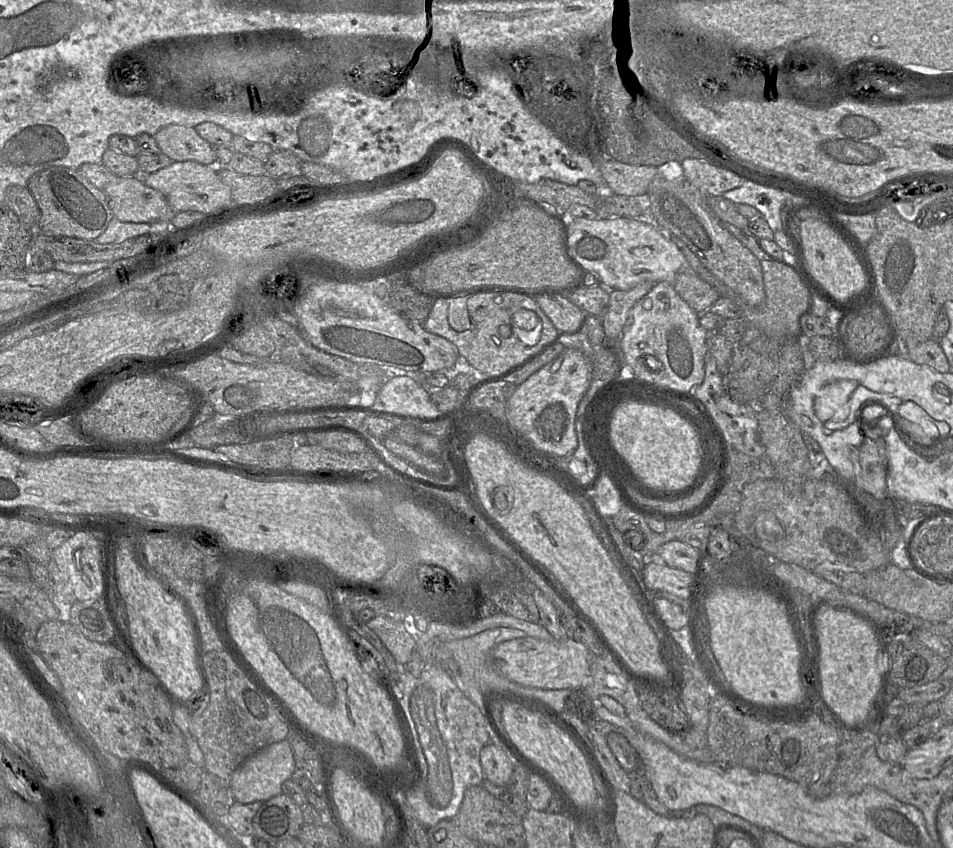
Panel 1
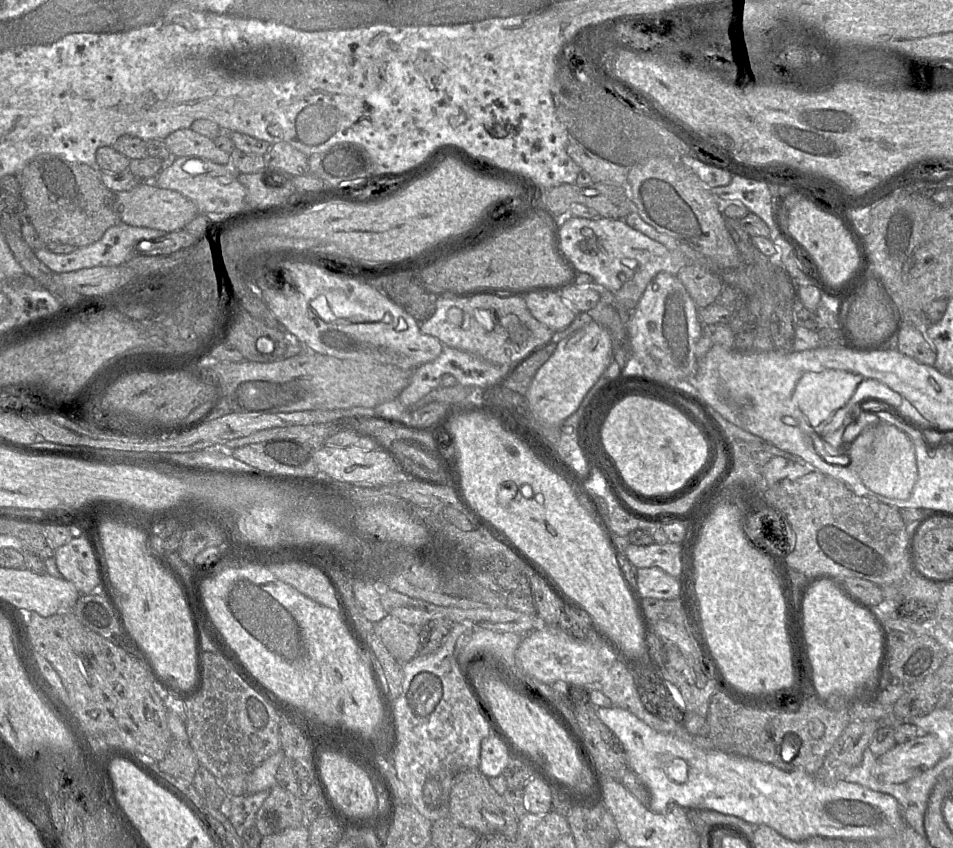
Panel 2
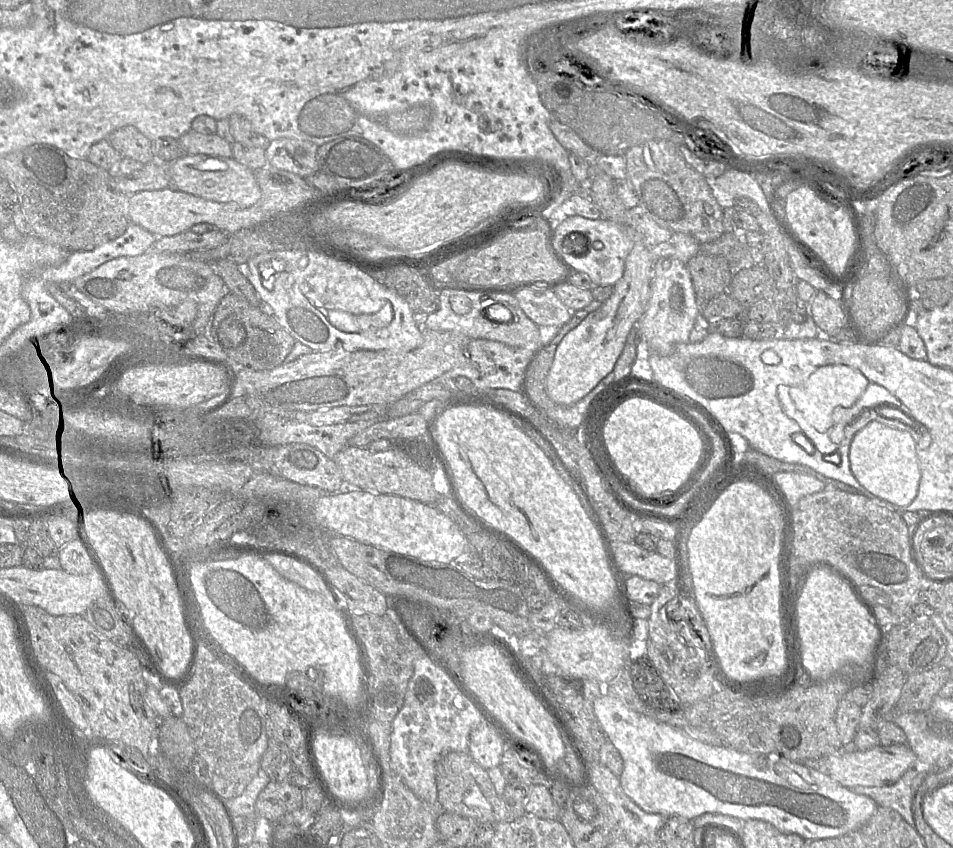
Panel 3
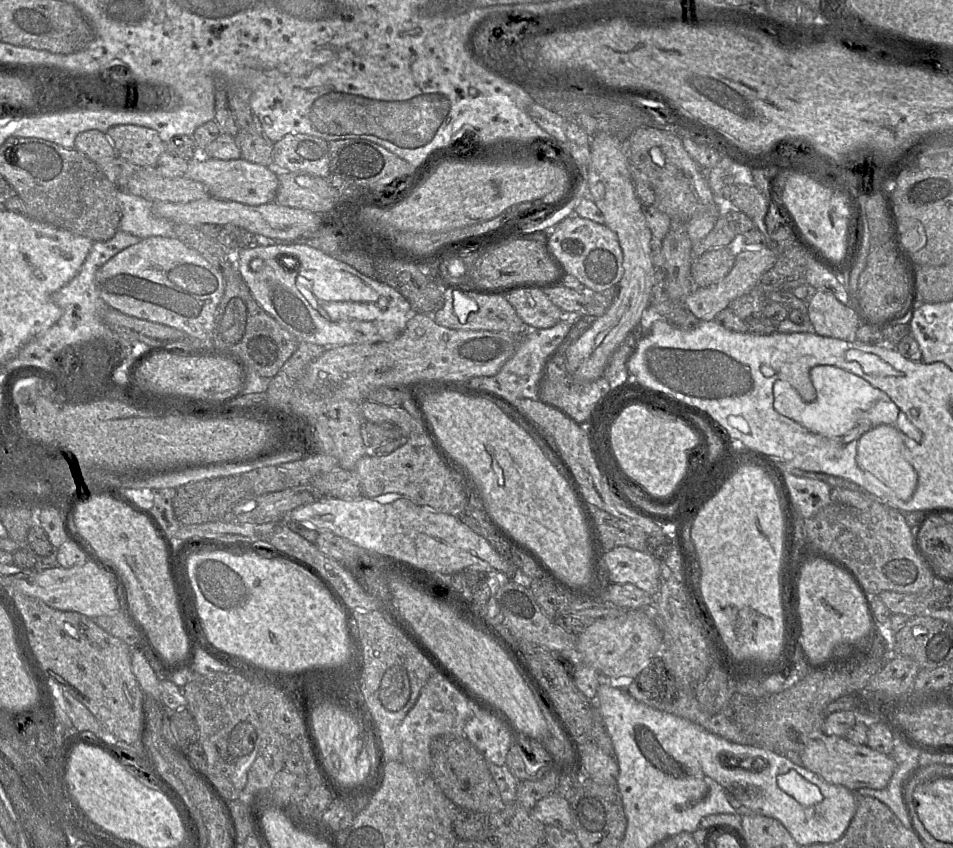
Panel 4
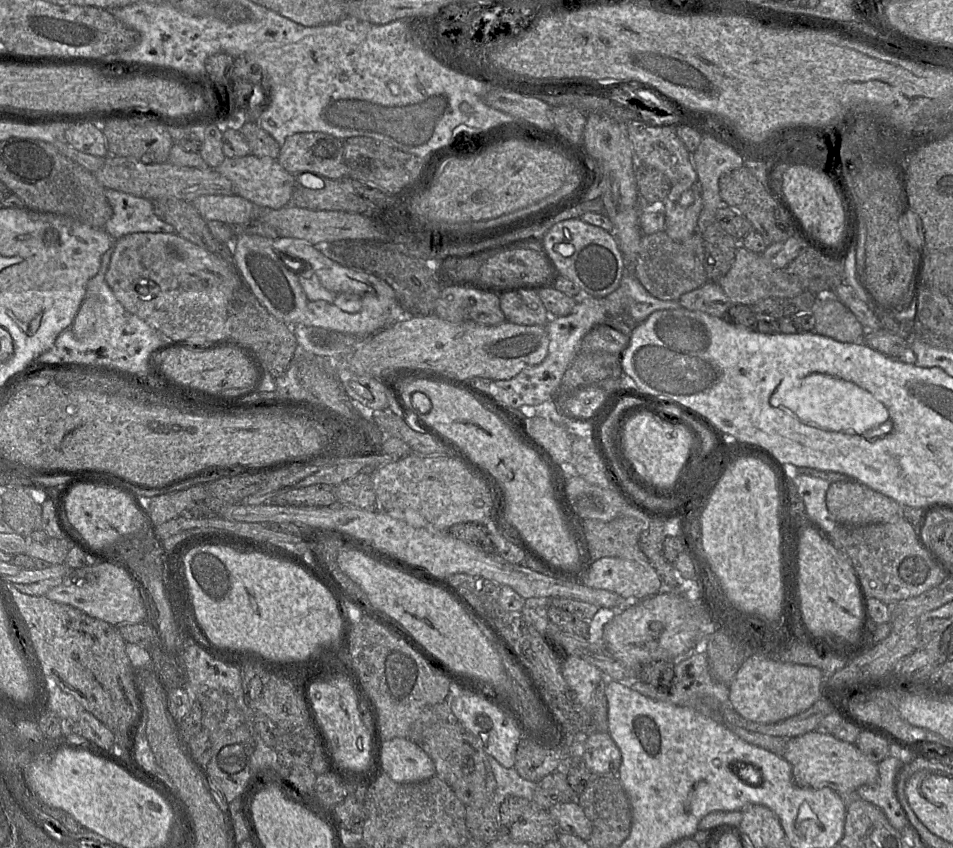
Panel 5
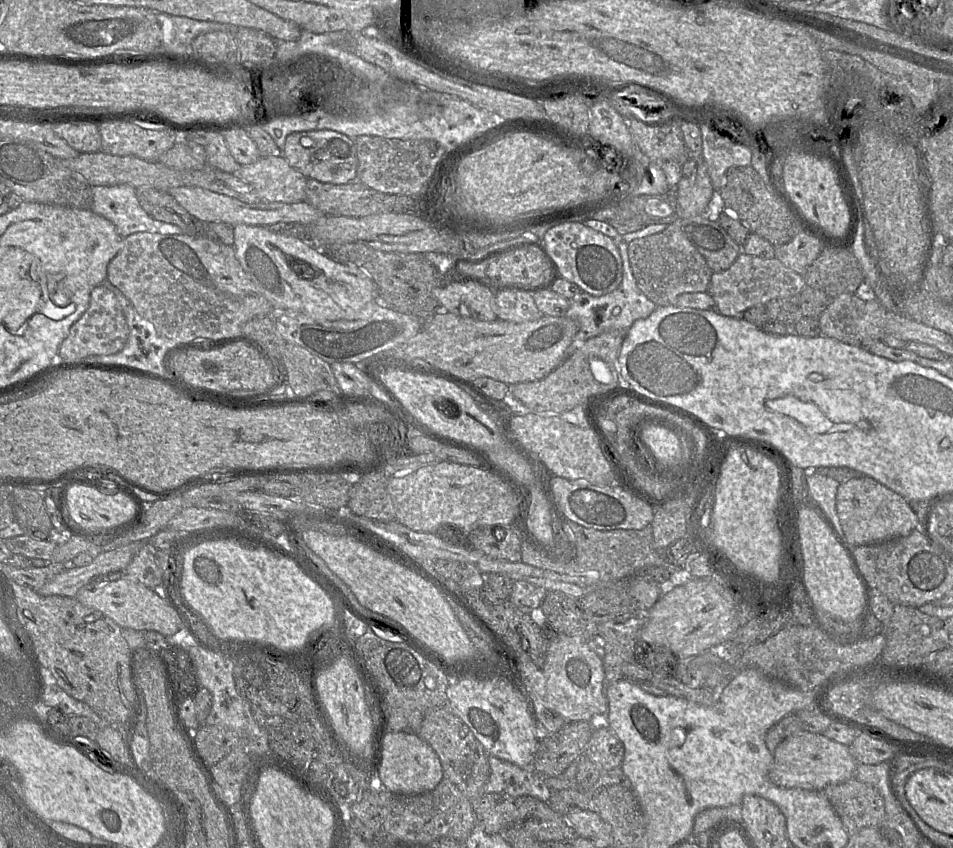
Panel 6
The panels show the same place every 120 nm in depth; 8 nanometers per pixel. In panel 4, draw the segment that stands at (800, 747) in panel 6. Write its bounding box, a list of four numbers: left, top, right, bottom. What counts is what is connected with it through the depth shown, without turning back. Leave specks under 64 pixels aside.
[800,734,896,792]

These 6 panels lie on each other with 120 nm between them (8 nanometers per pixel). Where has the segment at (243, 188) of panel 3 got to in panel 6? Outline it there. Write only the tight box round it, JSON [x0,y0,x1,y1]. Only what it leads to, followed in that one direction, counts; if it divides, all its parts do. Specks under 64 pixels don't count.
[237,155,308,203]

